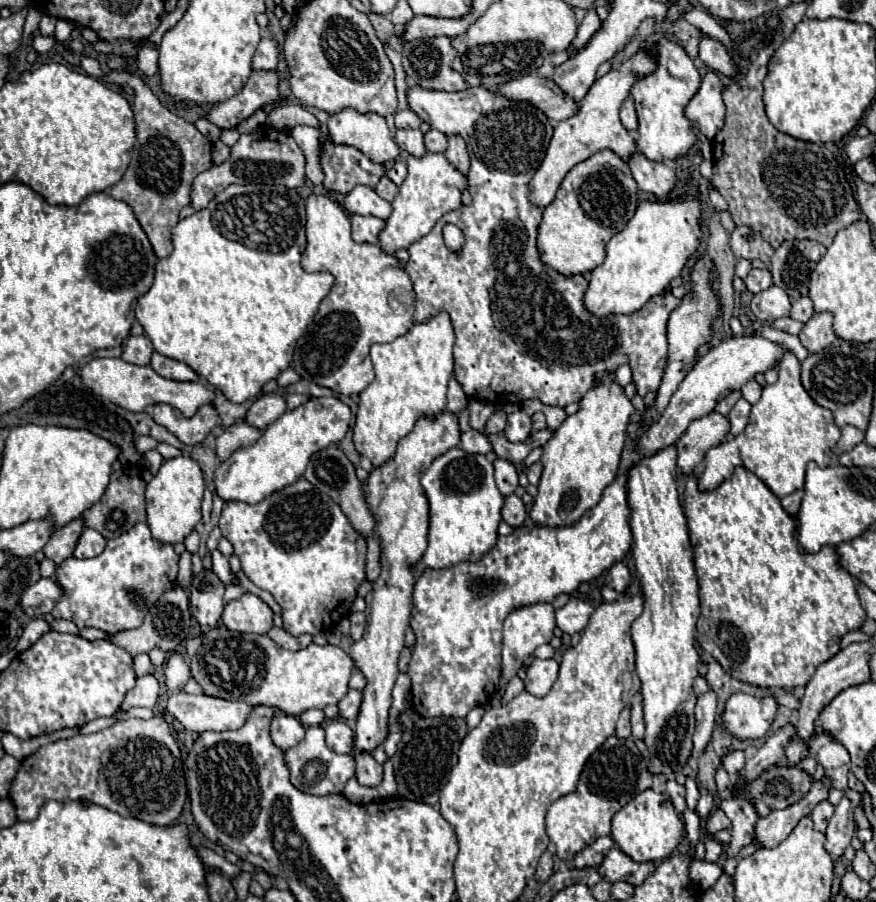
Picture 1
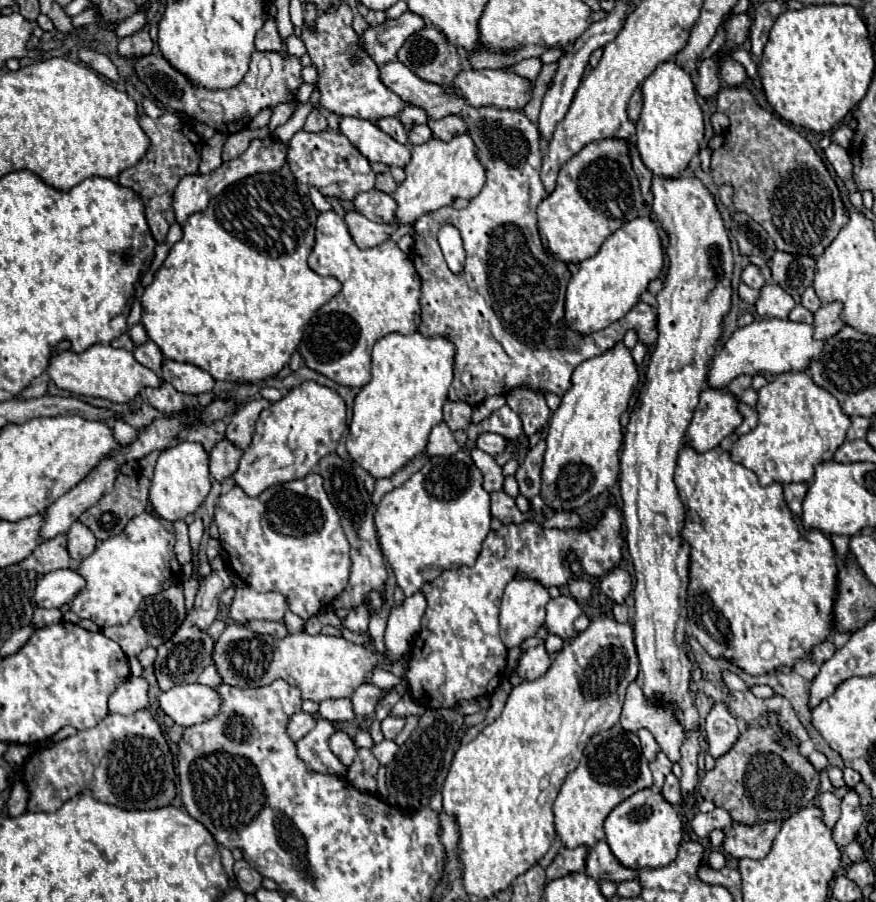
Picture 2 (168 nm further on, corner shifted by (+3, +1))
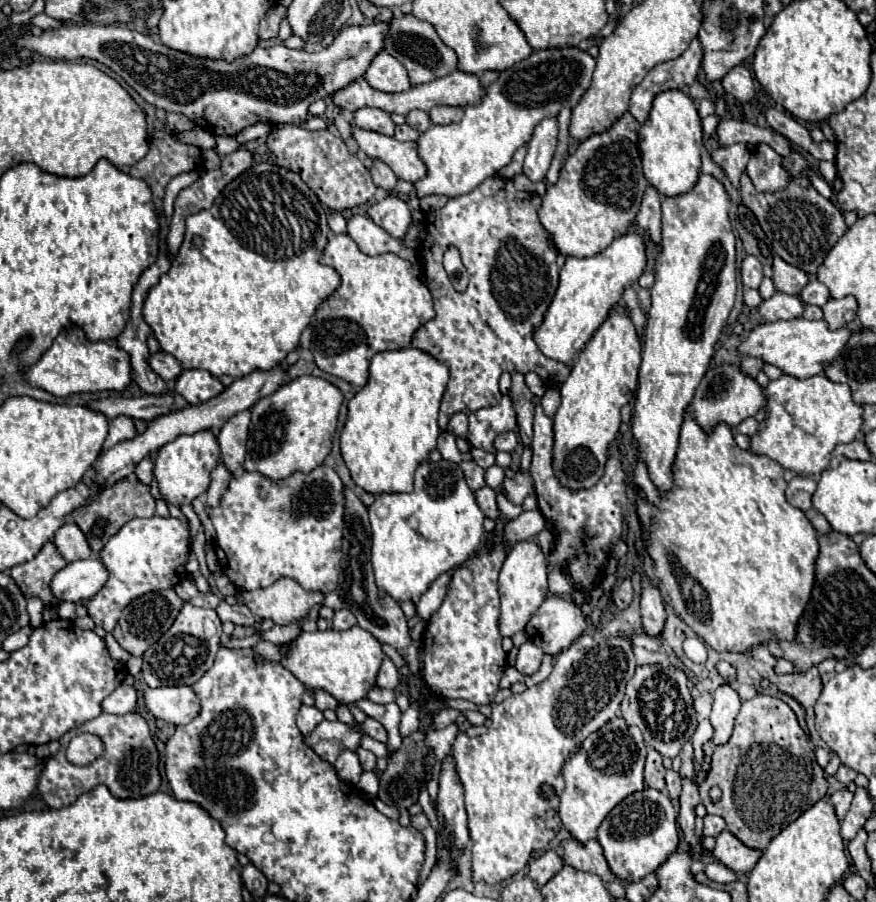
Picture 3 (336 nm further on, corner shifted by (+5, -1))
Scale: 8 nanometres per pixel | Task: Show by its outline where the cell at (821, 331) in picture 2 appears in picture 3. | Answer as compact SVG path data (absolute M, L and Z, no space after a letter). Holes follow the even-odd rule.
M845 296L841 300L829 300L823 306L823 318L829 324L829 330L839 330L855 322L855 310L857 310L857 300L853 296Z

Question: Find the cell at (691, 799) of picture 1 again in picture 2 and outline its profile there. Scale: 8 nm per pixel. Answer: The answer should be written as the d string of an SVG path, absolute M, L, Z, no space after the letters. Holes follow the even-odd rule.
M631 682L627 688L621 712L621 726L629 732L647 728L661 746L661 752L665 752L671 762L681 760L679 748L685 738L685 730L679 722L679 716L673 712L671 704L657 706L655 702L651 702L637 682Z

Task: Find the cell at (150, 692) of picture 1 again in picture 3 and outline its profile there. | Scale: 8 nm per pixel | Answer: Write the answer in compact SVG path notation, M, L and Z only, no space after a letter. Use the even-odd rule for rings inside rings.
M121 684L103 700L103 710L109 714L129 714L135 712L137 690L133 686Z

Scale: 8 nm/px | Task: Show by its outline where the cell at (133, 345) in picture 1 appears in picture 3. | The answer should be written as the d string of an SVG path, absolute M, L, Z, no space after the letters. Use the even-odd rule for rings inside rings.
M151 352L149 358L147 358L149 366L165 380L165 382L171 382L179 376L181 372L181 366L179 362L175 360L175 356L167 354L167 352Z

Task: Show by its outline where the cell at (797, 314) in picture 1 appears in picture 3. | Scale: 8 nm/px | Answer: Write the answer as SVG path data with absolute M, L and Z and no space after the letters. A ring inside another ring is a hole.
M811 278L811 282L801 290L801 300L805 304L815 304L815 306L823 306L827 300L829 300L829 290L817 280L817 278Z

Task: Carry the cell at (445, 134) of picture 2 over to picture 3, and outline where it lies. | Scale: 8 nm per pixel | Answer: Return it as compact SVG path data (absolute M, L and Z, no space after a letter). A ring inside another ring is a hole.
M435 106L431 112L431 122L433 124L453 124L463 118L463 108L453 108L453 106Z

